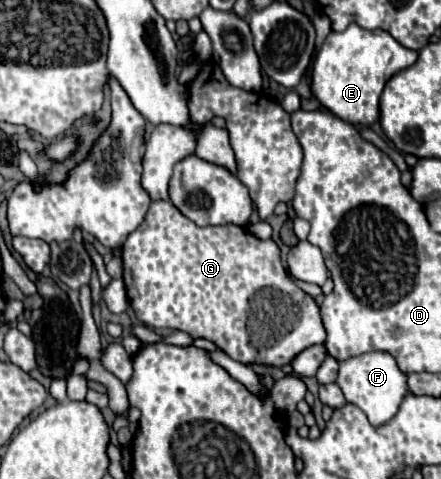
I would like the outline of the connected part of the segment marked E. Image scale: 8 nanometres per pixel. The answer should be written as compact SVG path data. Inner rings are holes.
M348 25L344 31L330 31L320 47L312 69L312 93L336 117L356 127L368 127L380 117L378 101L386 81L398 71L414 65L416 59L418 53L400 45L390 33Z

